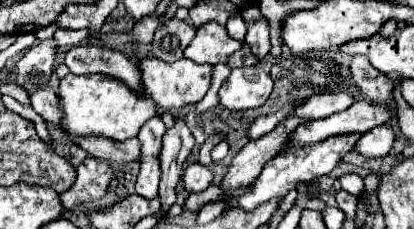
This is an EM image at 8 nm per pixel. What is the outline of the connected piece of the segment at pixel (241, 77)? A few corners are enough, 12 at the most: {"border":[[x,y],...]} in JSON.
{"border":[[262,67],[232,69],[218,95],[224,109],[260,107],[272,91]]}

